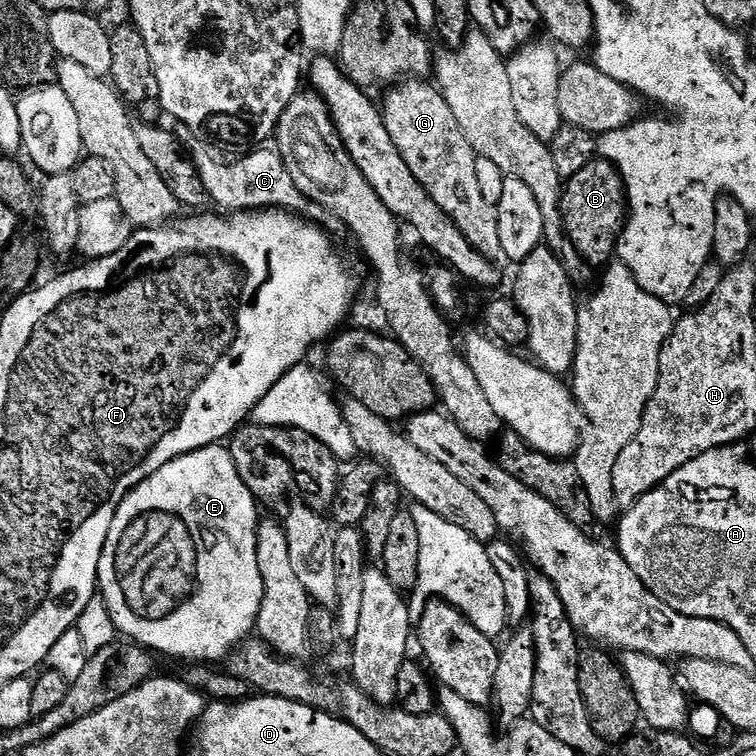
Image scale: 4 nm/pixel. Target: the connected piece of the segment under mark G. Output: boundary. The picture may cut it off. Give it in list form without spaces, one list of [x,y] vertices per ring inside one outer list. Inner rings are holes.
[[[424,78],[402,79],[382,103],[384,125],[402,158],[423,186],[476,249],[485,254],[499,253],[500,217],[489,202],[484,204],[481,183],[478,182],[477,152],[471,137],[454,118],[440,88]]]

